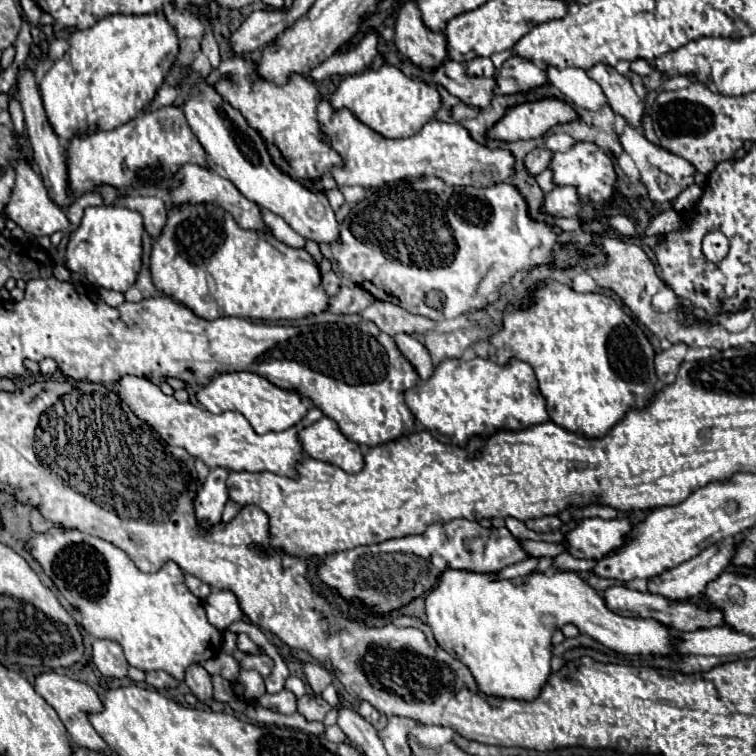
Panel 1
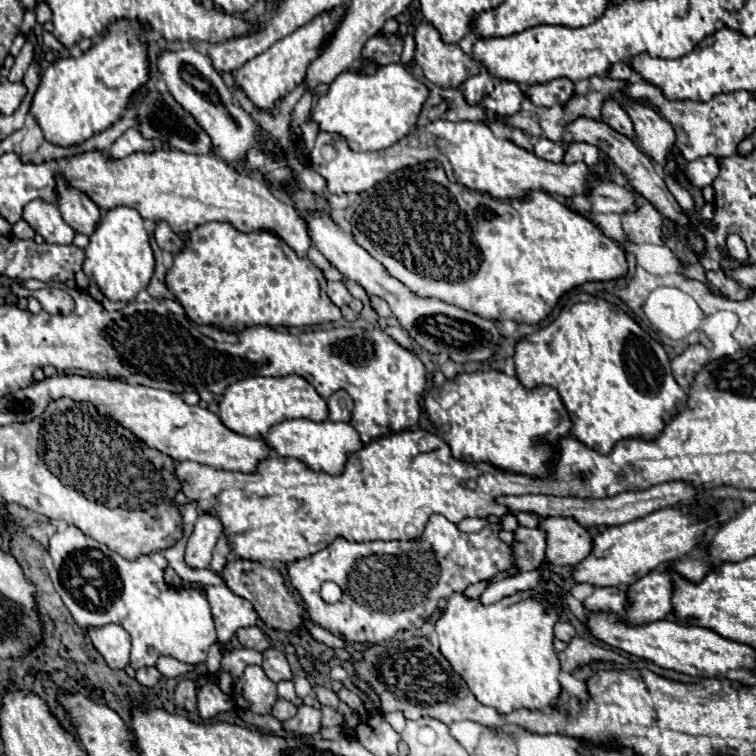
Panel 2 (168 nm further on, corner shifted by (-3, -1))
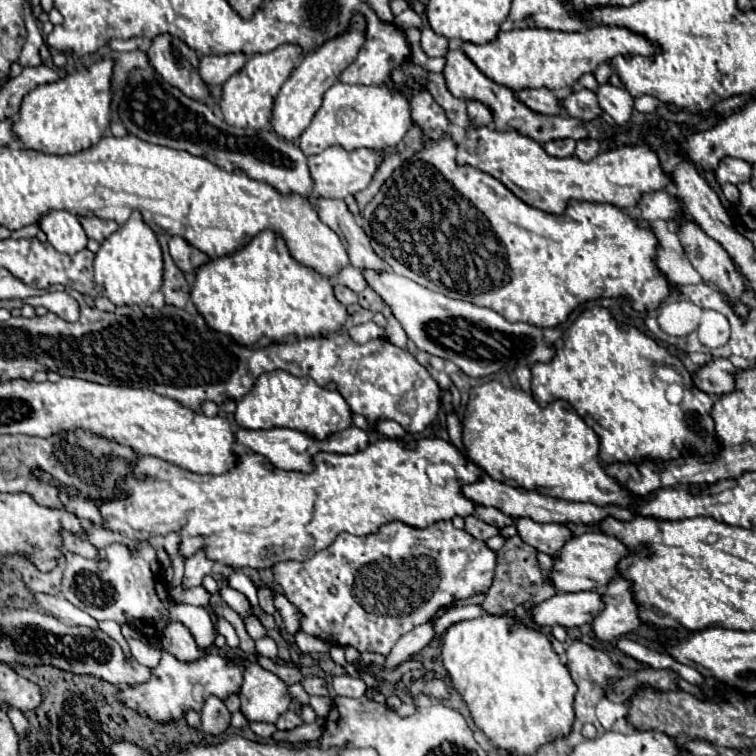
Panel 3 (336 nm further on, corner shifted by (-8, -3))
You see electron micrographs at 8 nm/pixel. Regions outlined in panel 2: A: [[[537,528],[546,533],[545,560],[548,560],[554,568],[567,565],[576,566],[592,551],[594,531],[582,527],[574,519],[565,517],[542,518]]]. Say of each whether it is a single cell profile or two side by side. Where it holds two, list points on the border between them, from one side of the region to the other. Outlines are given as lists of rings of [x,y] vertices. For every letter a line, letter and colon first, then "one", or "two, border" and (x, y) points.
A: one

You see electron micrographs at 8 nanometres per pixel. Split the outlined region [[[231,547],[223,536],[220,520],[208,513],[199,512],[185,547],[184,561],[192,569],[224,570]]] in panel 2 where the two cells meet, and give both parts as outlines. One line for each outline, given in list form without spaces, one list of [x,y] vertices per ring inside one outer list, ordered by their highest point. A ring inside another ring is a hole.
[[[199,512],[185,547],[184,561],[192,569],[207,569],[212,560],[216,542],[223,536],[220,520],[208,513]]]
[[[221,536],[216,542],[215,549],[213,550],[209,569],[215,573],[219,573],[224,570],[224,567],[228,562],[228,555],[230,555],[230,553],[231,547],[229,545],[228,538]]]

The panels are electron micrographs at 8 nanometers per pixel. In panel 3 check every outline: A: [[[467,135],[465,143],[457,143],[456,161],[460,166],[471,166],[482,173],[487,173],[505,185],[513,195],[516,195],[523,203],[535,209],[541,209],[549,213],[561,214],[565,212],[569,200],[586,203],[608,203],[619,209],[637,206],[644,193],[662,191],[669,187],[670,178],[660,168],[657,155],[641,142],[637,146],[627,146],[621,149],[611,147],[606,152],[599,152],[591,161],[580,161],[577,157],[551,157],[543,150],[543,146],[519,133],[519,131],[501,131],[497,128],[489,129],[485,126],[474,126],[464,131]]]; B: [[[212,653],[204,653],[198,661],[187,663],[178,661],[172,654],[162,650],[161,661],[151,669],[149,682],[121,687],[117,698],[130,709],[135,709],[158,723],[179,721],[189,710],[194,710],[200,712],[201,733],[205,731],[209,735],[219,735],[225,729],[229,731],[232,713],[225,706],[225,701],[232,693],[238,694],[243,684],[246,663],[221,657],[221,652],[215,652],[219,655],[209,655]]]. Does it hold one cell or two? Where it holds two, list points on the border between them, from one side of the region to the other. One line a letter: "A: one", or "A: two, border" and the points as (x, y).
A: one
B: two, border (224, 702), (215, 694), (211, 694), (204, 701), (200, 711)

